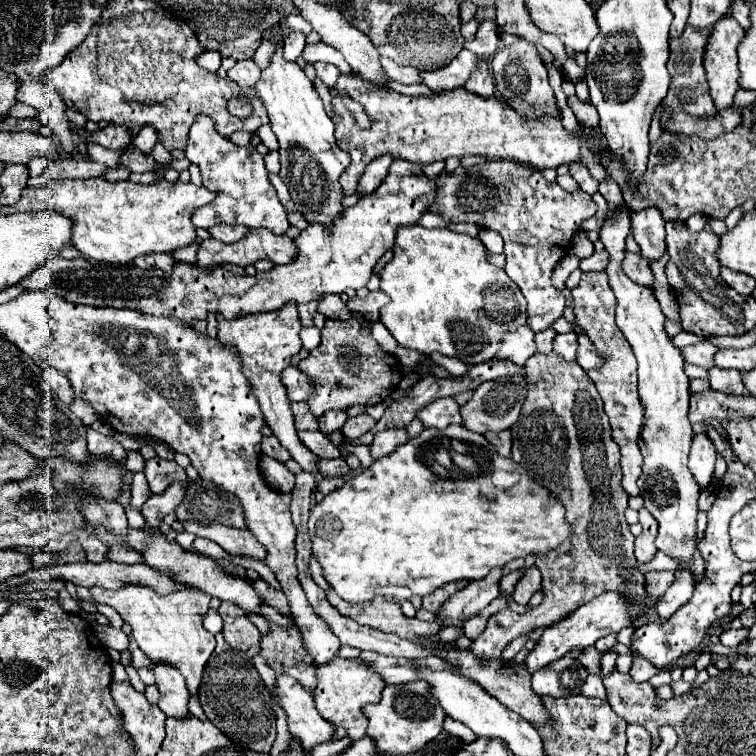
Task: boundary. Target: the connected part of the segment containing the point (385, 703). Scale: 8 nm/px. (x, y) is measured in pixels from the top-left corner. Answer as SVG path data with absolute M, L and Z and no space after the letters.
M424 681L386 685L382 691L382 701L376 705L366 705L364 715L368 717L368 735L376 741L378 751L386 755L408 755L422 749L426 743L438 737L446 719L444 709L436 705L436 697L428 693L428 685L424 685Z

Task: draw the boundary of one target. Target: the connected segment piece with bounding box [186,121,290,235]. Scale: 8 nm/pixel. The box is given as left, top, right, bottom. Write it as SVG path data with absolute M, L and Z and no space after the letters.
M194 121L188 135L186 159L200 167L204 187L216 191L216 199L192 215L196 227L210 229L212 225L228 223L228 225L246 225L250 229L270 229L272 233L284 235L290 227L286 219L286 211L276 195L268 179L268 171L264 167L262 155L252 147L238 147L228 137L218 135L216 129L208 121Z

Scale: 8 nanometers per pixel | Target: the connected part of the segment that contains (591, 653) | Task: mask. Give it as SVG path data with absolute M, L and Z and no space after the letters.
M592 645L592 649L584 649L584 651L580 653L578 661L580 661L580 665L584 665L584 669L586 669L588 673L592 673L592 675L598 673L598 675L600 675L600 673L602 673L600 657L602 657L602 653Z

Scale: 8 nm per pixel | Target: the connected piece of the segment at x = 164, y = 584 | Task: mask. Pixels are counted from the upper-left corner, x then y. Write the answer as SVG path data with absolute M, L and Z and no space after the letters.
M104 561L104 563L68 563L68 565L46 565L42 569L32 569L28 571L26 575L22 577L14 577L10 579L8 583L24 583L26 579L30 581L48 581L48 579L64 579L64 581L70 581L74 585L80 585L80 587L104 587L104 589L120 589L120 585L126 585L128 581L132 583L138 583L138 585L150 585L152 591L160 593L160 595L166 595L166 593L172 593L176 589L184 589L184 585L176 585L176 581L172 581L172 577L168 577L168 573L160 573L158 569L148 569L148 565L126 565L126 563L116 563L116 561Z

